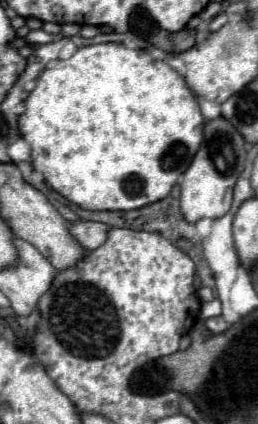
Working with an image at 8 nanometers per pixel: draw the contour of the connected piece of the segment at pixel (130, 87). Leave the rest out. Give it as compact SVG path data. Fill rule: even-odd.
M91 44L79 48L69 60L57 60L51 68L43 70L43 74L37 78L35 90L25 100L25 112L19 116L19 130L25 142L31 146L31 164L37 172L45 176L45 182L57 190L61 196L71 200L73 204L85 208L85 210L135 210L143 208L147 204L153 204L157 200L163 200L171 188L175 186L177 178L187 170L191 164L191 158L197 154L201 142L203 142L203 116L197 104L195 94L189 90L183 76L173 70L165 60L155 60L145 50L131 50L123 44Z

